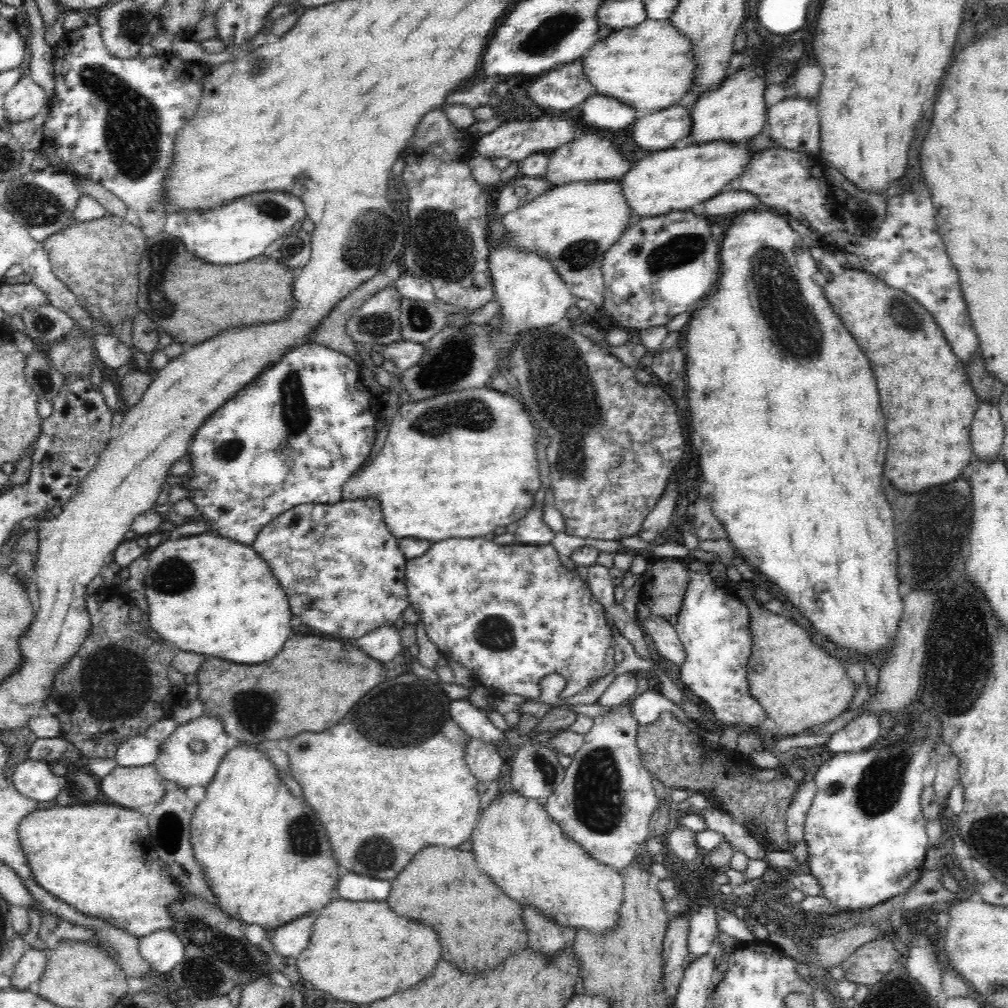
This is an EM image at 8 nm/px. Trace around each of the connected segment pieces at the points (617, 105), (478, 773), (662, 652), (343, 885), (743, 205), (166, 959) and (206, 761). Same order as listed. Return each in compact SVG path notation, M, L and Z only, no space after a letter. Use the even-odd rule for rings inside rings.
M593 93L584 103L580 120L583 125L596 127L598 130L616 131L630 128L637 118L635 110L619 100Z
M472 738L467 740L464 759L470 773L485 784L499 778L505 761L494 745Z
M644 603L638 604L636 608L638 608L636 612L640 615L640 622L642 622L641 626L644 626L645 632L652 637L653 650L663 660L670 660L680 668L685 659L685 650L674 626L664 617L650 614Z
M348 873L337 882L338 894L342 899L356 901L386 901L390 894L390 882Z
M729 189L716 194L714 198L706 200L706 202L702 202L697 210L702 214L712 216L745 212L754 206L756 200L758 197L748 191Z
M170 929L157 930L138 940L140 956L158 972L171 972L185 955L182 941Z
M202 715L186 724L181 724L168 736L168 740L155 760L155 768L164 782L173 782L183 790L189 791L194 786L209 786L213 780L221 760L235 746L236 741L226 734L220 719L212 719Z

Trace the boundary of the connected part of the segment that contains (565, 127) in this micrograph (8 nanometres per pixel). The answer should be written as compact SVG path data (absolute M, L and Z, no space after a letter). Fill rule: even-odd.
M546 114L535 119L520 119L504 122L494 131L478 138L475 152L484 158L508 158L508 160L520 162L532 153L543 150L555 150L559 146L574 140L579 134L579 125L576 120L566 120L566 117L558 114Z

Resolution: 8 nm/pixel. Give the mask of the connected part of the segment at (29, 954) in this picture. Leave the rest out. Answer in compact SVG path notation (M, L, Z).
M27 948L16 965L11 986L16 989L34 989L37 980L45 971L47 951Z

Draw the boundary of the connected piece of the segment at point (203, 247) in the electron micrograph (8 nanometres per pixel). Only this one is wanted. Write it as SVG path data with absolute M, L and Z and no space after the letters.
M258 192L256 198L248 196L244 200L234 200L234 204L226 204L226 208L220 206L218 210L206 211L204 214L182 214L180 211L168 215L164 231L179 239L184 250L194 258L202 258L220 266L240 266L244 260L263 255L269 244L290 233L294 224L302 220L306 220L306 207L298 197L286 192Z

